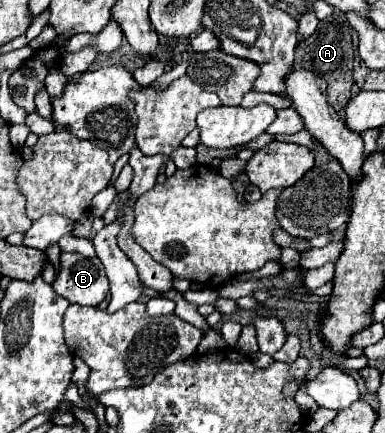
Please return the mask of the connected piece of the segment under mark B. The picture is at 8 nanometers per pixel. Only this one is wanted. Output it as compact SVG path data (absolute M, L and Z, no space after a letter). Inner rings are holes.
M60 253L60 271L52 283L54 291L78 305L100 305L108 293L108 277L98 257Z

